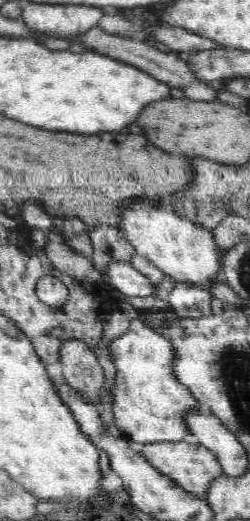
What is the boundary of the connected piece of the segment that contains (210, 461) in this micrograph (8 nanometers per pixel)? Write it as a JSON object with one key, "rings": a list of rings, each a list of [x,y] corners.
{"rings":[[[180,440],[175,442],[154,442],[139,446],[140,453],[162,474],[172,478],[181,488],[206,500],[208,487],[216,477],[223,475],[222,466],[211,449],[194,443],[194,441]]]}

